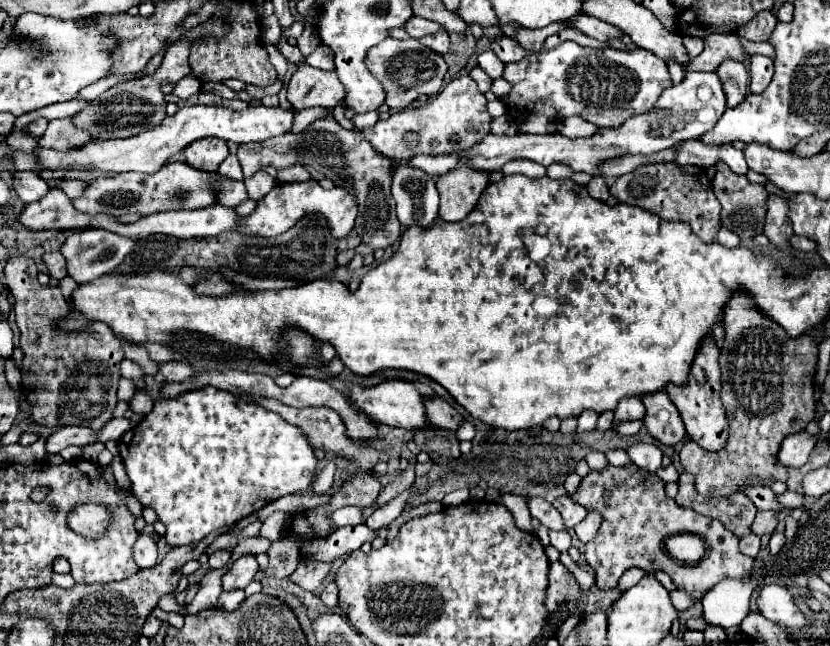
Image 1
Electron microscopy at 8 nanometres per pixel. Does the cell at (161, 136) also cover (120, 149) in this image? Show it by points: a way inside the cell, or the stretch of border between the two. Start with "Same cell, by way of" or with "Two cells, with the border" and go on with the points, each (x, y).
Same cell, by way of (140, 143)

